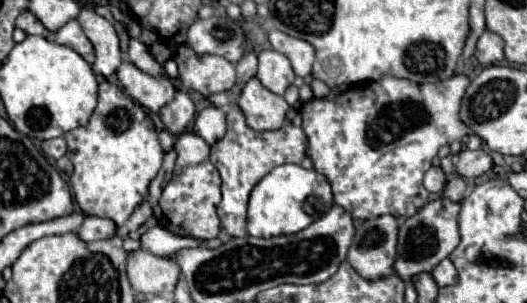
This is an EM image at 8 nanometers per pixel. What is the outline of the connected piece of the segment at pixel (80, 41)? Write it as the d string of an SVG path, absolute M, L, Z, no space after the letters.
M71 20L71 22L67 22L61 30L57 30L57 34L55 34L55 42L73 48L73 50L75 50L77 54L81 54L89 64L95 62L93 44L91 44L89 38L85 36L85 32L81 30L81 24L79 24L77 20Z

